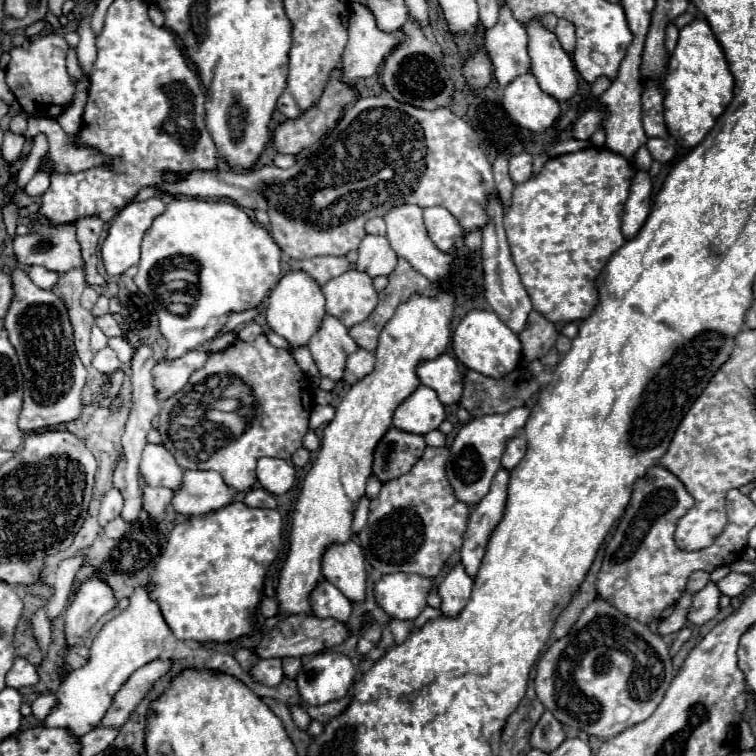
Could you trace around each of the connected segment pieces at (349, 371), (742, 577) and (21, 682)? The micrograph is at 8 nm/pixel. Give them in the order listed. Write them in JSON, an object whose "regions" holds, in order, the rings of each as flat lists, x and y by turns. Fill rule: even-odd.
{"regions":[[[357,349,347,359,347,369,345,369,343,381,349,385,355,385,355,381,361,381,363,377,367,377,367,373,371,373,373,367,375,367,375,355,371,351]],[[729,573,727,577,723,577,717,585,719,585,719,591,723,595,729,595,729,597,737,597,741,595,747,587,751,587,755,583,753,575,747,575,747,573]],[[17,657,11,671,7,673,7,687,29,687,29,685,37,685,39,683,39,673,37,667,33,663,29,663,23,657]]]}

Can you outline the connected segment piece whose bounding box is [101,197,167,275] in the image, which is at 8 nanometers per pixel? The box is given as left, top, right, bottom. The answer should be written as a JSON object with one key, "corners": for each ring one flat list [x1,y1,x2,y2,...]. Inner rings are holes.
{"corners":[[151,197,147,201,141,203,129,203,123,211,117,213,115,221,109,227,107,239,101,245,101,255,103,255,103,263,109,275,121,275,125,273,131,265,139,263,141,257,141,241,147,233,147,229,151,227,151,221,155,217,159,217,159,213,163,213,163,209,167,207,167,201,159,201,159,197]]}

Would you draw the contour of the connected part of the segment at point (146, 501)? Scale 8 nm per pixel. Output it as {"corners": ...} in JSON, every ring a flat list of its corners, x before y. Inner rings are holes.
{"corners":[[145,485,143,487,143,509,155,519,163,519,165,513,171,509,169,505,171,497,173,497,173,491,167,487]]}

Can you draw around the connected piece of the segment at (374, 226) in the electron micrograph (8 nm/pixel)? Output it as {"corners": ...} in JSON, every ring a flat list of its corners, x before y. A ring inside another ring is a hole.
{"corners":[[375,217,375,219,369,219,365,223,365,231,371,233,371,235,387,235,387,227,385,227,385,221]]}

